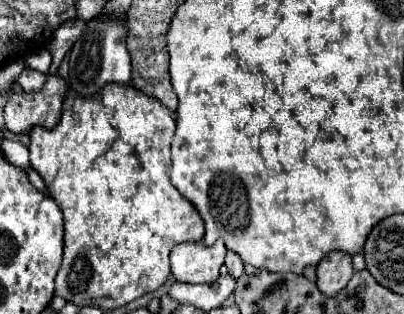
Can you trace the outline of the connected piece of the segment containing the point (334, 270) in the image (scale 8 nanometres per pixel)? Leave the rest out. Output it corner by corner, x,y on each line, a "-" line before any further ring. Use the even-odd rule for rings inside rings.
333,251
317,265
317,287
325,297
335,297
353,275
353,261
349,253

